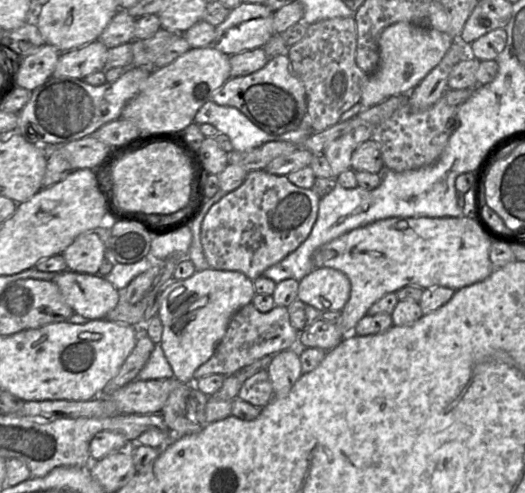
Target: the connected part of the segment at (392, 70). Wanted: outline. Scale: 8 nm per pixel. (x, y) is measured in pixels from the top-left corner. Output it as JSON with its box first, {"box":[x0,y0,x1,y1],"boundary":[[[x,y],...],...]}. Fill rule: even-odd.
{"box":[360,22,455,107],"boundary":[[[409,22],[388,26],[380,34],[378,67],[367,77],[360,103],[364,107],[372,107],[391,96],[408,94],[440,63],[455,41],[444,32]]]}

